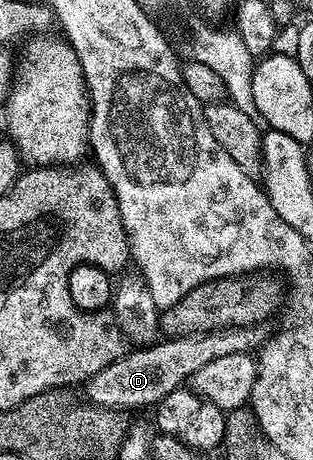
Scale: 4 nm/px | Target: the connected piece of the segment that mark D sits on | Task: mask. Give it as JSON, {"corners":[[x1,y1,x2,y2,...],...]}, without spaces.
{"corners":[[262,324,229,326,183,338,166,338,149,346,131,349,120,360,108,364,108,368,89,378,84,384,84,390,93,405,105,410,131,412,130,410,136,409,137,406,154,408,170,392,189,383,194,374,200,372,200,368,204,368,204,364,220,360,224,356,261,351,267,337,266,329]]}

